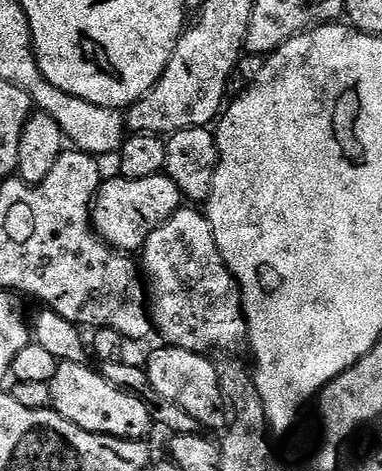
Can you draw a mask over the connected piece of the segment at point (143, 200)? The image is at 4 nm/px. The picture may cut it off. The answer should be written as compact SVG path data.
M164 173L143 179L107 178L94 200L94 229L115 251L138 253L146 246L148 237L152 237L152 233L156 233L156 229L160 229L160 225L164 225L164 221L172 218L183 206L182 190Z

